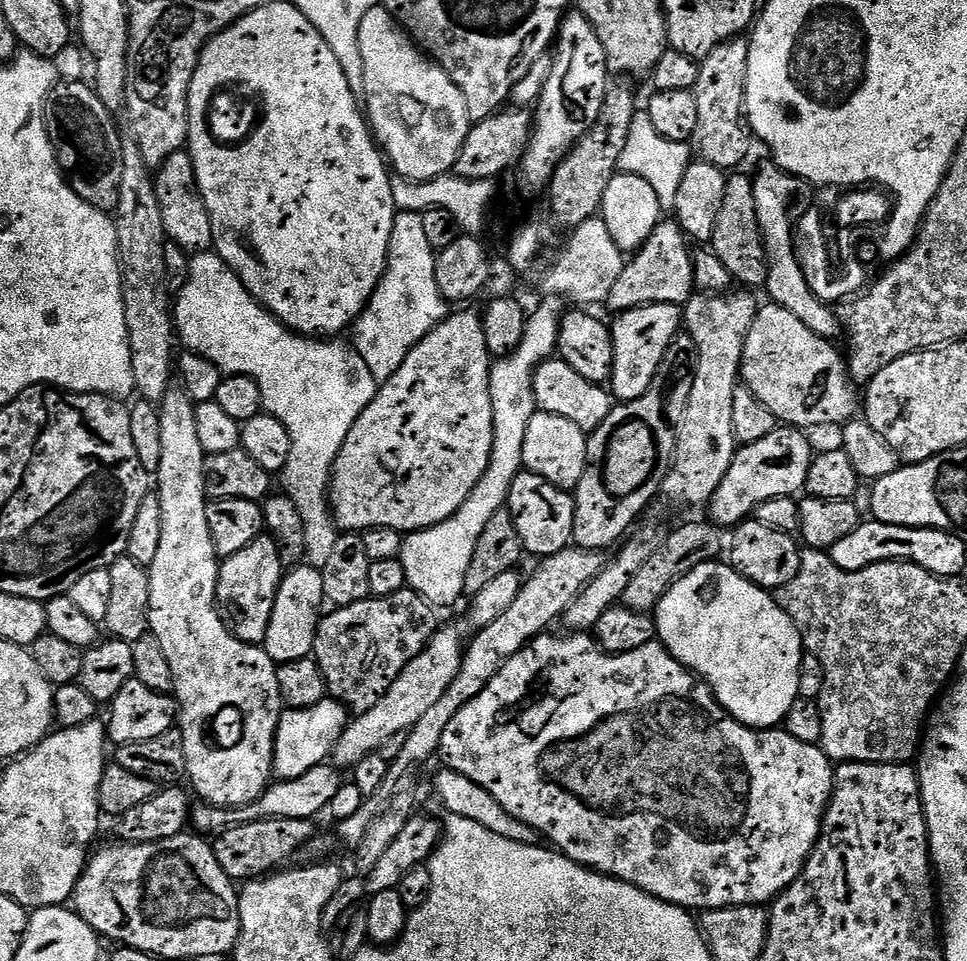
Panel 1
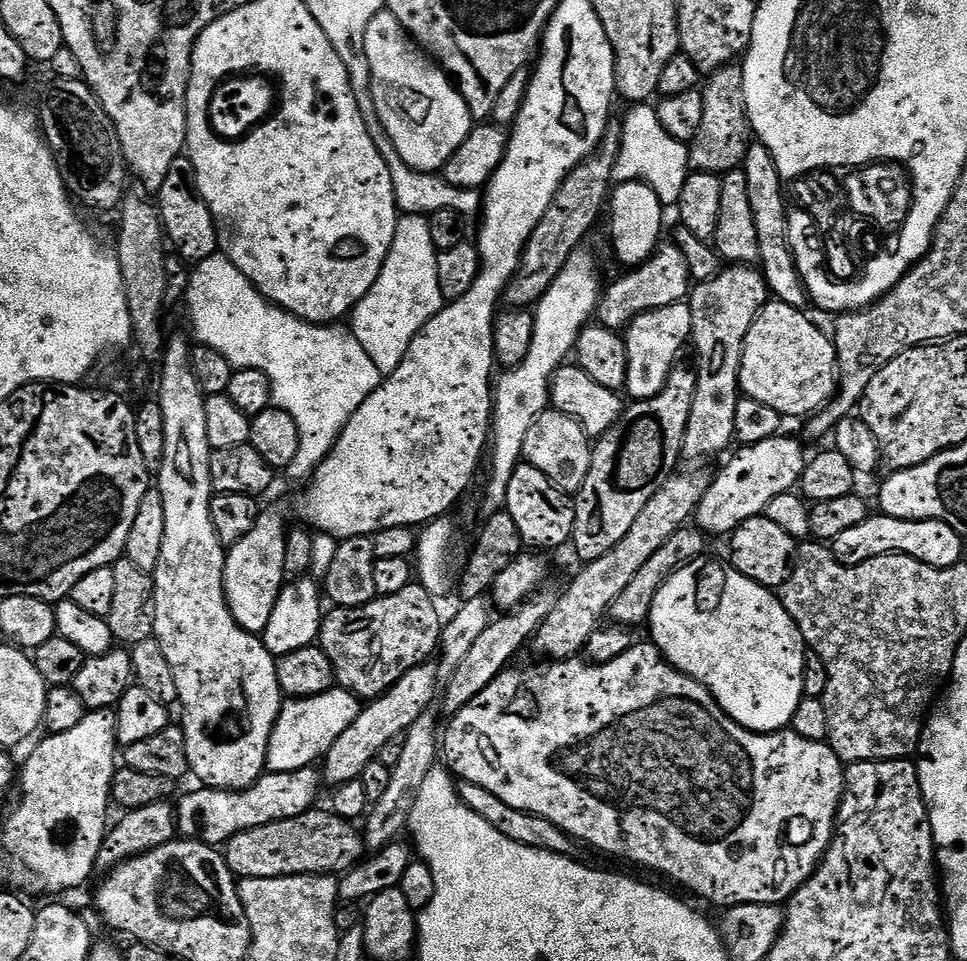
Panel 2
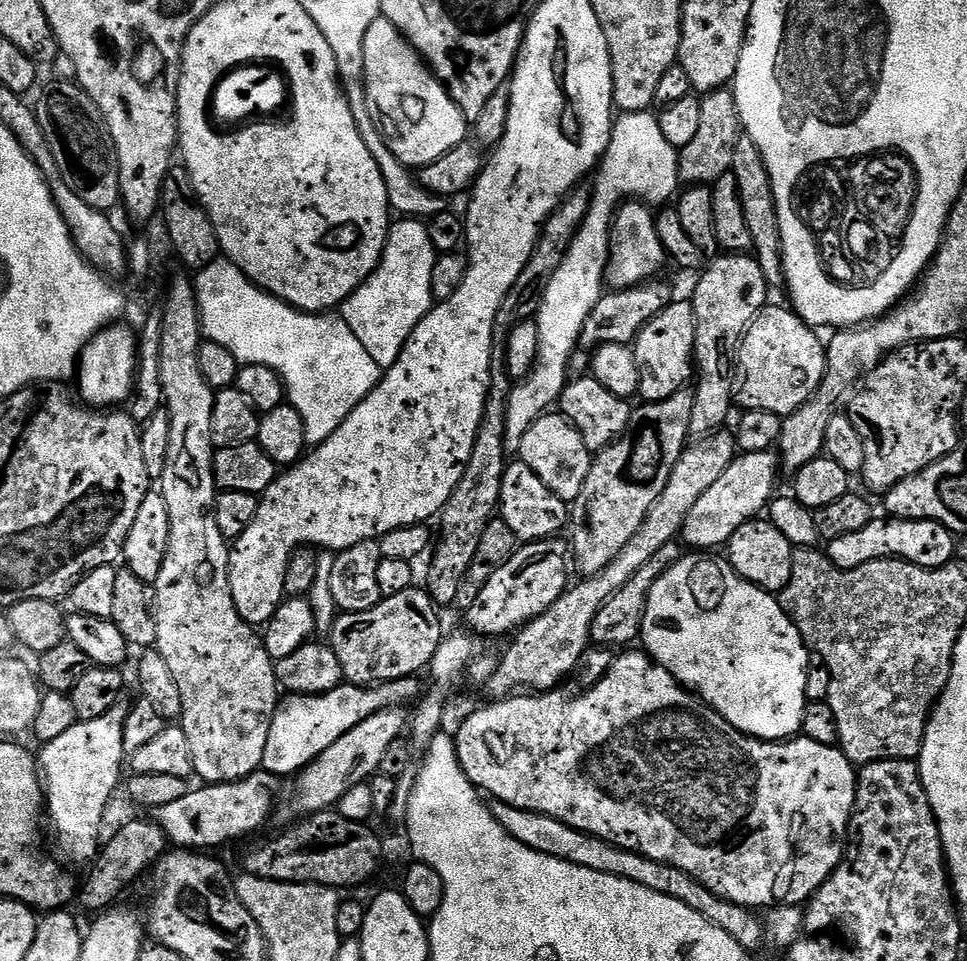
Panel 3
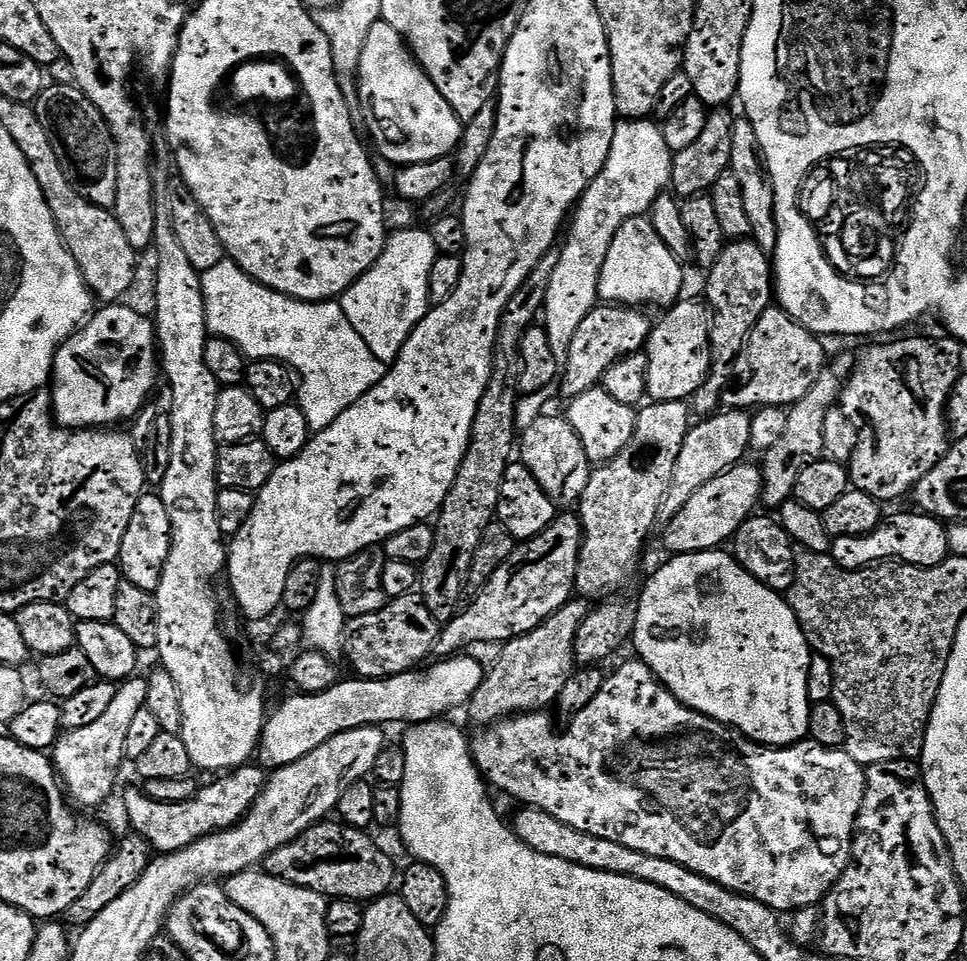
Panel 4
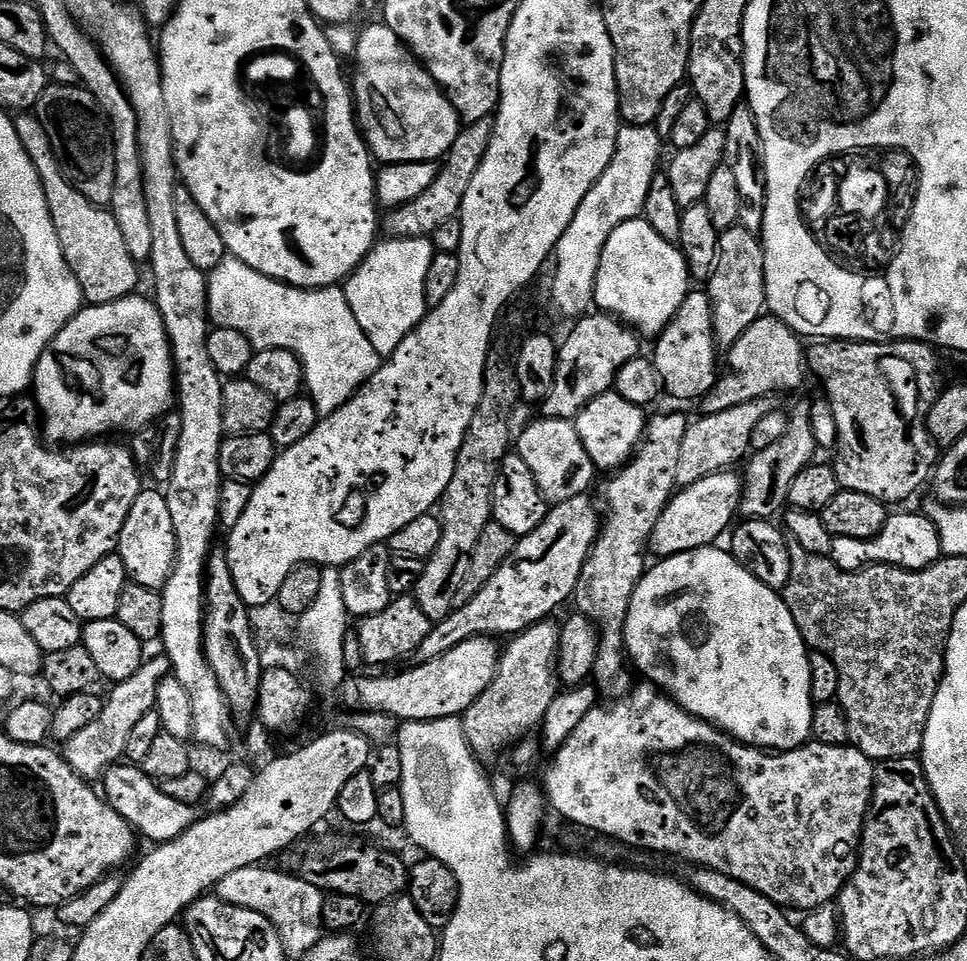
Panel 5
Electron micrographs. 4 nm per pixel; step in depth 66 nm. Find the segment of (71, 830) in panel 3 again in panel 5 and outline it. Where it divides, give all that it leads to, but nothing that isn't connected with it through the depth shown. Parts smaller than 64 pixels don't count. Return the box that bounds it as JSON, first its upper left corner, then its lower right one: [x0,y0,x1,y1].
[62,654,170,782]

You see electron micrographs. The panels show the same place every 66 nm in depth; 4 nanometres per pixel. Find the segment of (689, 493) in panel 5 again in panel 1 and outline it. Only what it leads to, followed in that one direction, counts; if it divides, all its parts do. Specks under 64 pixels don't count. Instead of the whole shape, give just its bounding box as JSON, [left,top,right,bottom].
[711,426,814,526]

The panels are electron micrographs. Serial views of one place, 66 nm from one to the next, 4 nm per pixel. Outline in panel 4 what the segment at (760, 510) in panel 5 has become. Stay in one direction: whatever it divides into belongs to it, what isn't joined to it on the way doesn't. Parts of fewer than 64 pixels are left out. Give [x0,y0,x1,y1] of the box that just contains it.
[759,356,854,510]

